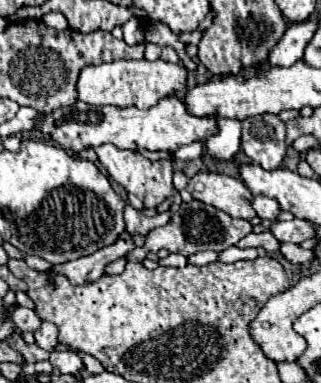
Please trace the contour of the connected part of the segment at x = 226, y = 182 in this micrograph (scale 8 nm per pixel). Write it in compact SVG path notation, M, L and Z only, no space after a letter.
M204 172L204 174L196 174L194 178L190 178L186 190L196 200L216 206L218 210L230 214L232 218L252 220L256 216L252 208L254 194L238 178L232 178L226 174Z

